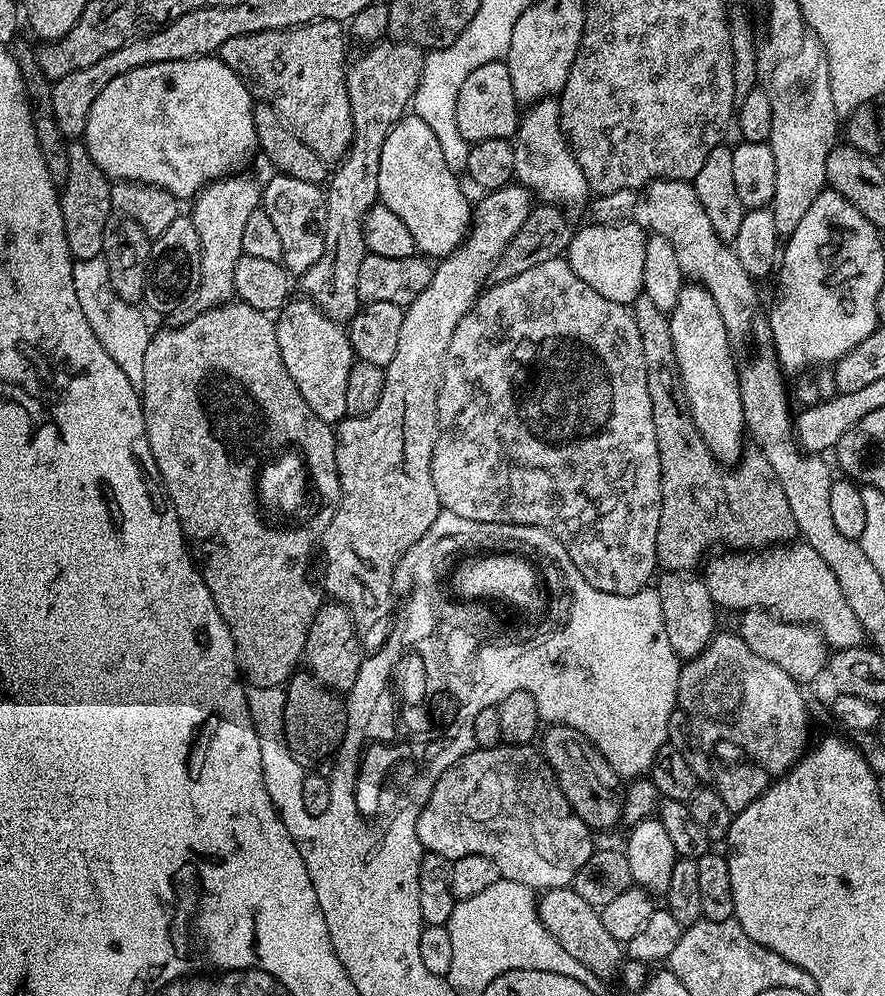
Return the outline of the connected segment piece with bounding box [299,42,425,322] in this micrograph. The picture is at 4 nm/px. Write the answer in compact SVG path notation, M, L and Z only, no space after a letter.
M377 42L367 49L365 56L347 65L344 85L348 91L352 119L352 146L343 160L335 165L326 184L324 201L328 207L324 227L322 258L299 277L305 297L331 320L351 321L360 311L362 301L358 290L358 269L366 254L364 247L364 215L377 203L378 162L382 160L382 142L386 134L409 111L418 82L422 78L425 53L414 44Z

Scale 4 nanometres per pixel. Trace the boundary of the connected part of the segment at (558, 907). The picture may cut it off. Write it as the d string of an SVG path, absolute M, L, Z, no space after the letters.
M575 887L550 888L539 897L538 907L540 909L540 921L546 930L570 954L570 958L578 958L582 966L586 966L595 976L608 978L608 975L615 973L622 963L622 944L602 926L600 913L590 902L585 902L576 893Z

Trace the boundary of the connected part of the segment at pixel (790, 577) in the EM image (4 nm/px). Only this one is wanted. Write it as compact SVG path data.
M792 542L787 547L773 546L756 555L744 550L724 550L721 556L714 556L703 565L702 579L717 609L763 610L788 624L811 624L820 631L824 643L832 650L859 648L865 643L866 637L862 626L858 618L854 618L854 610L850 610L850 602L846 602L842 594L842 586L838 586L838 578L834 578L830 566L826 566L826 562L822 562L822 558L814 554L809 544Z

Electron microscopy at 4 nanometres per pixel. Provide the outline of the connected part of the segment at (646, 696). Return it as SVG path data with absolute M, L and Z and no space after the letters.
M573 571L572 576L572 588L576 589L575 605L564 636L560 636L564 648L568 648L568 677L572 683L568 691L572 709L564 724L582 733L600 751L602 758L606 758L617 776L643 777L651 769L658 750L668 743L668 723L678 708L676 691L681 665L674 650L670 650L670 638L666 638L659 591L649 586L629 596L610 594L597 588L589 592L586 578L582 578L580 572Z

